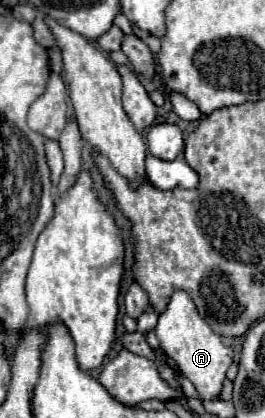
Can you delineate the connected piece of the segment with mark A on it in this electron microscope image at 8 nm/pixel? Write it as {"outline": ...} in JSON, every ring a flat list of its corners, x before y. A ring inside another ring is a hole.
{"outline":[[175,290,171,294,167,308,159,314,155,334,159,338,163,352,169,354,177,362,181,374,193,382,199,396,205,400,219,398,219,392,221,392,221,386,225,380,225,372,227,372,229,364,233,362,233,348,223,344,223,338,217,336,215,332,211,332,209,324,203,320,203,316,199,316,199,310,195,308,195,302,191,300,191,296,187,292]]}

